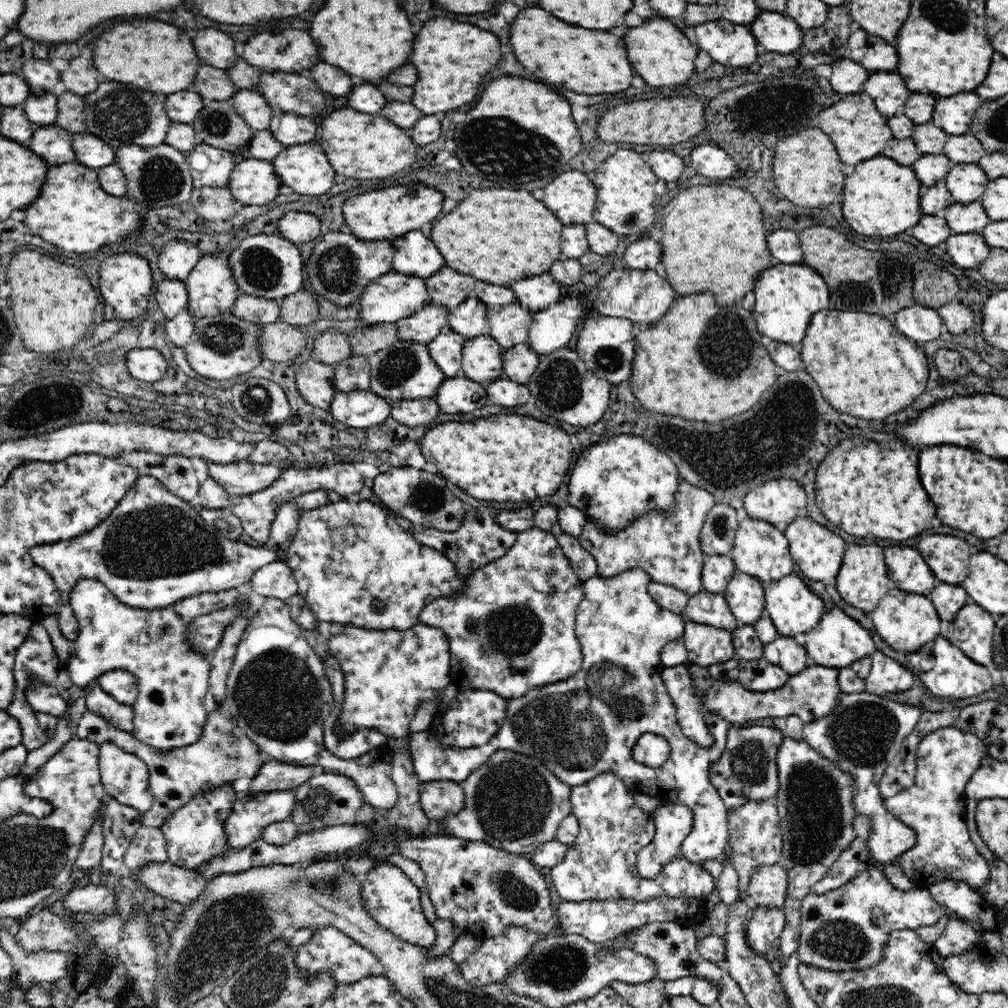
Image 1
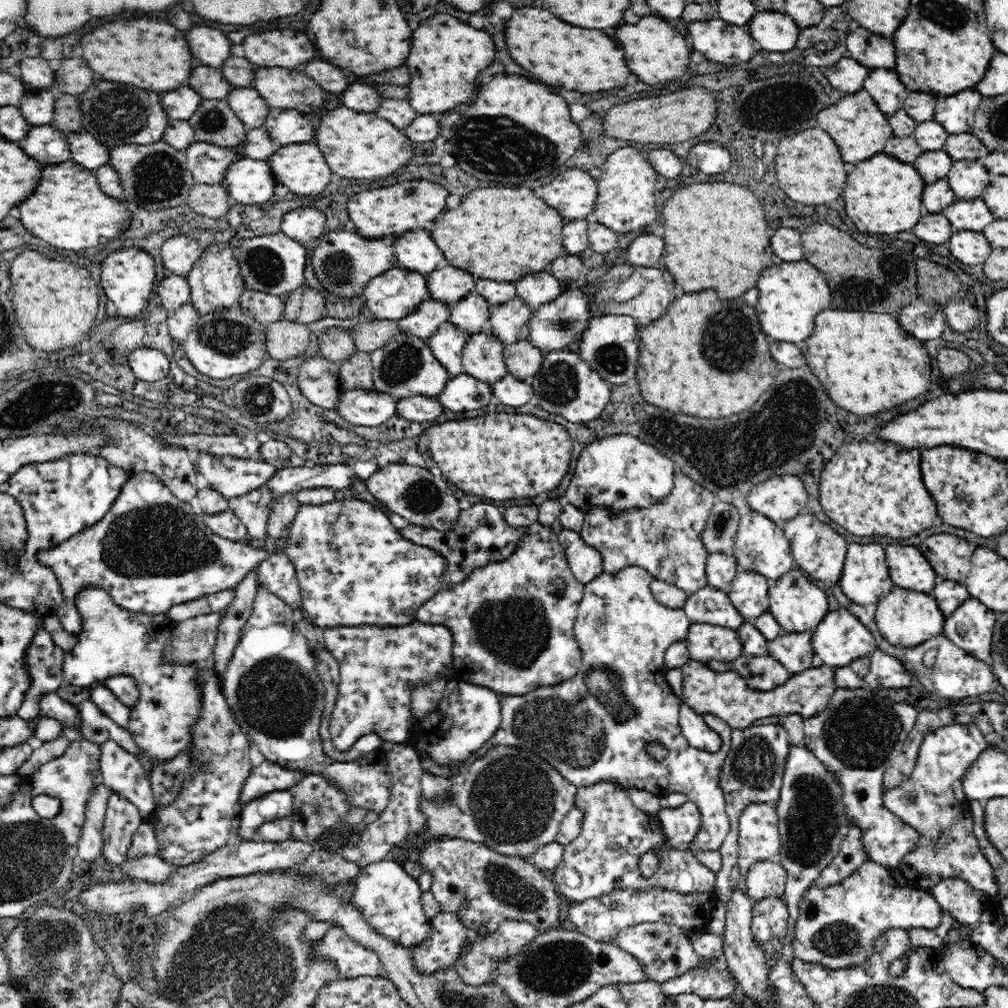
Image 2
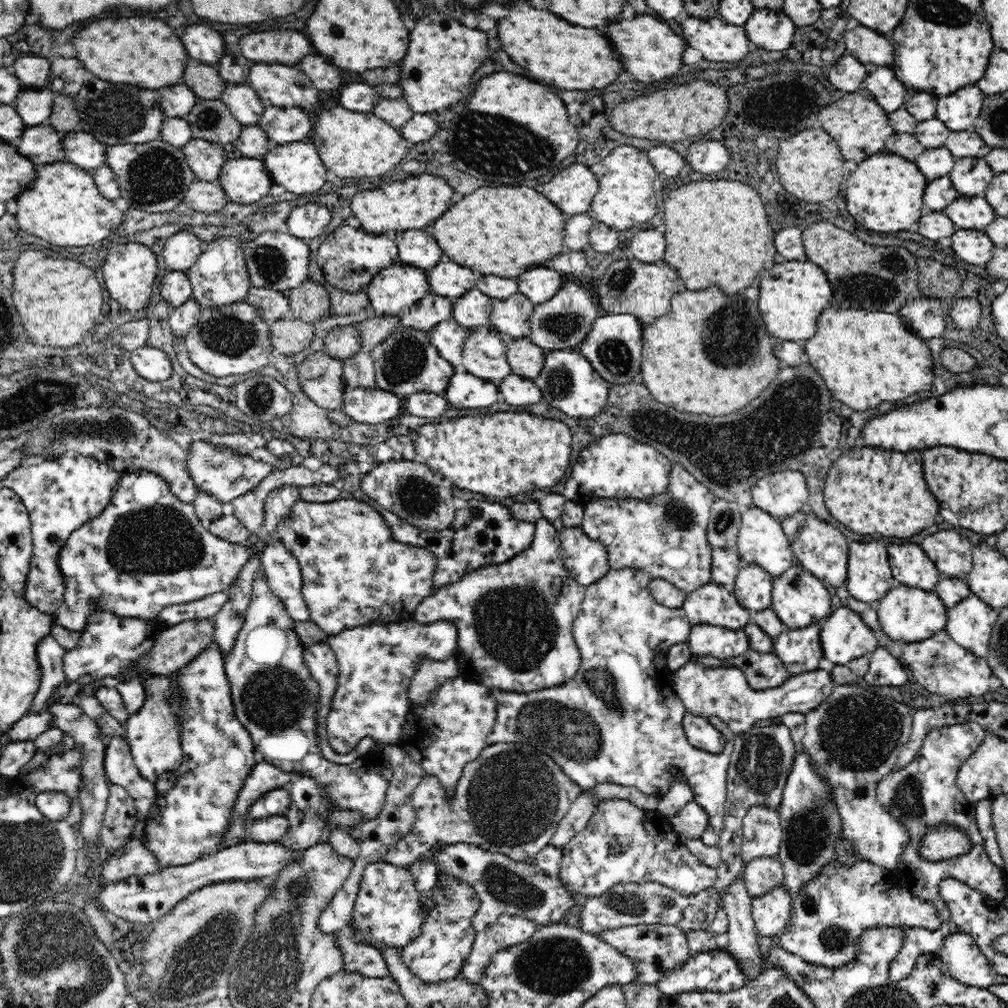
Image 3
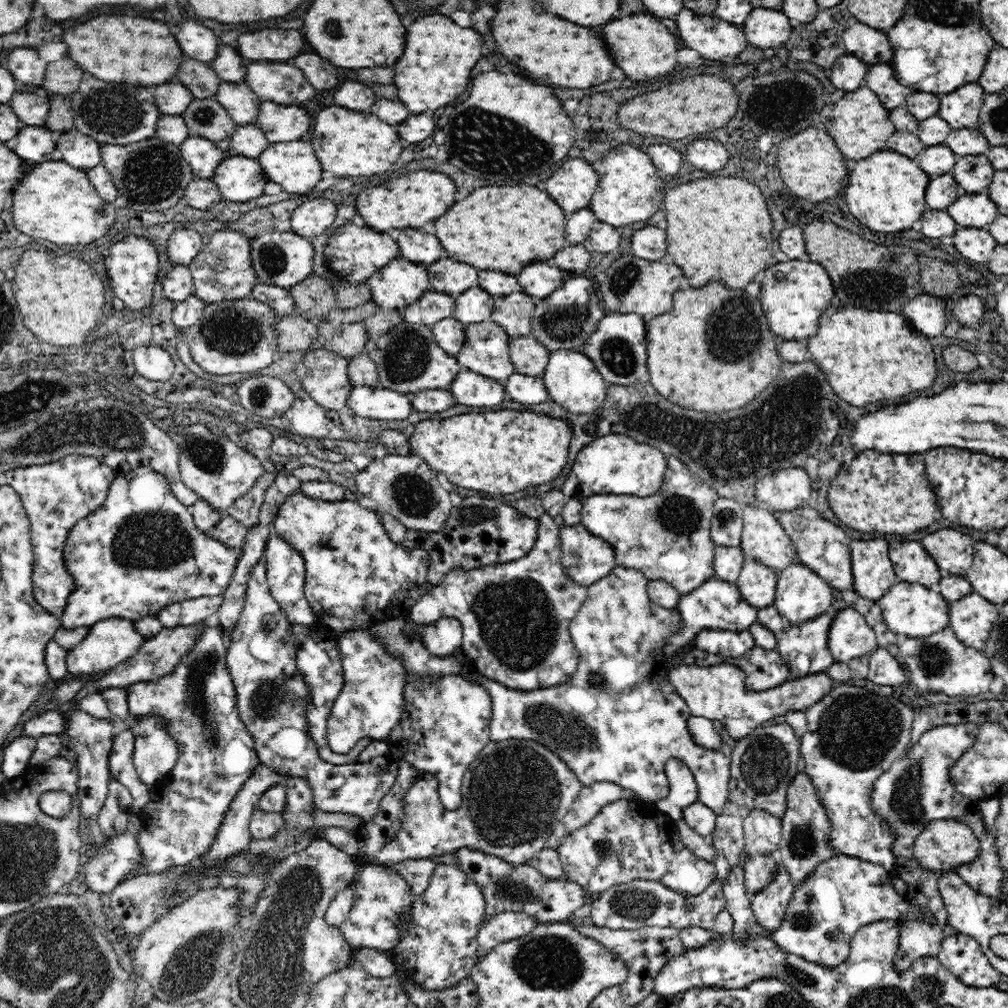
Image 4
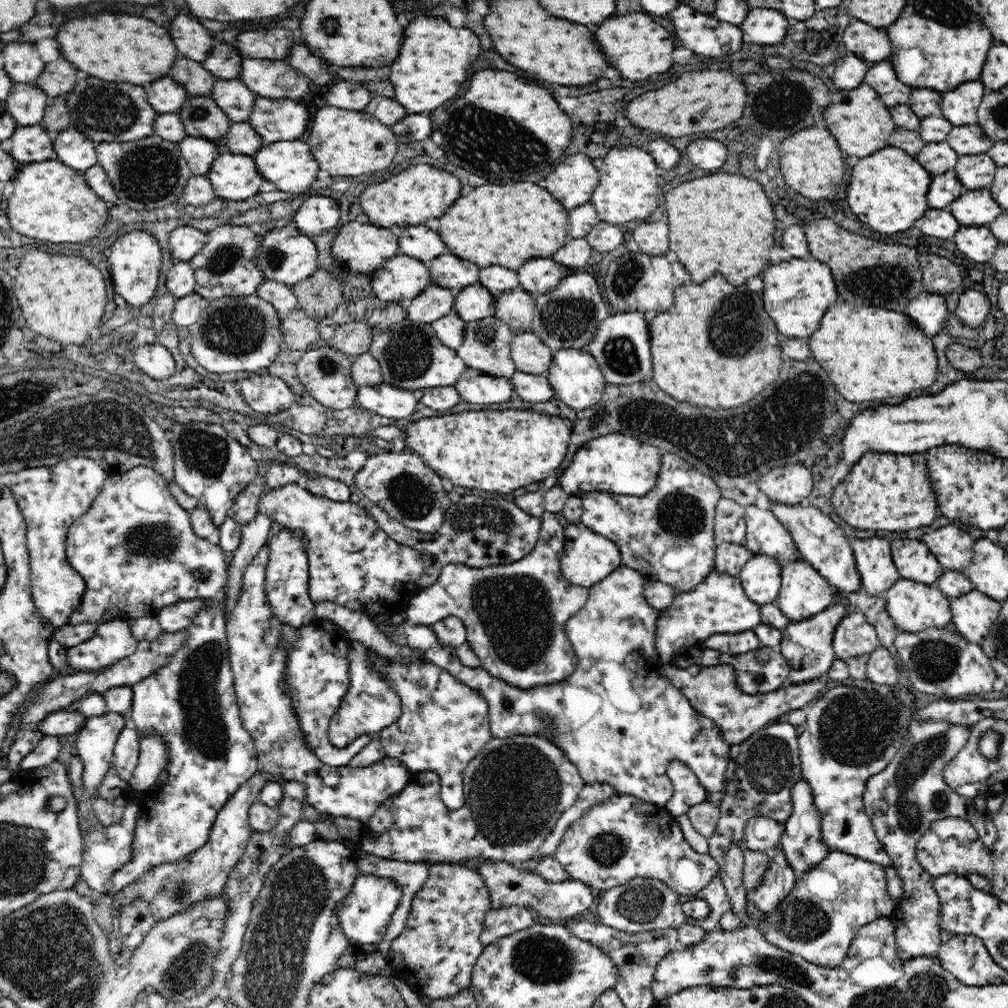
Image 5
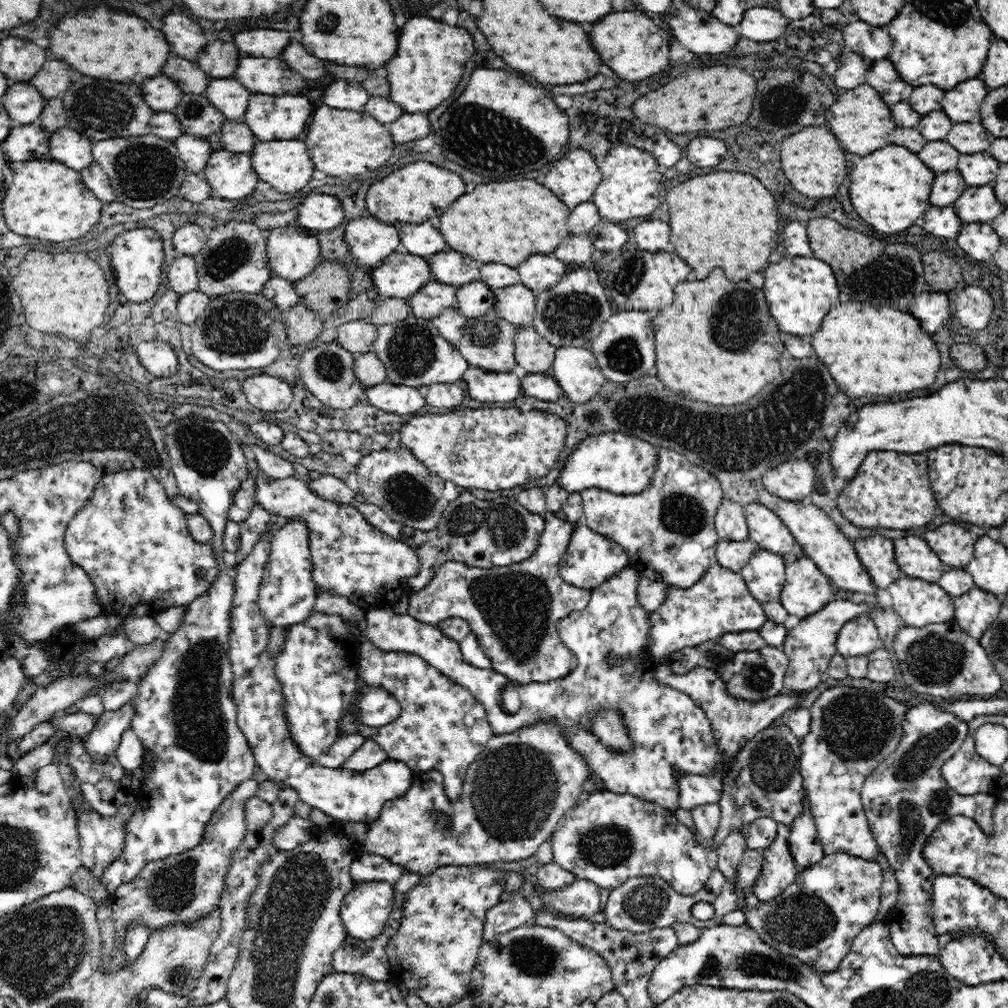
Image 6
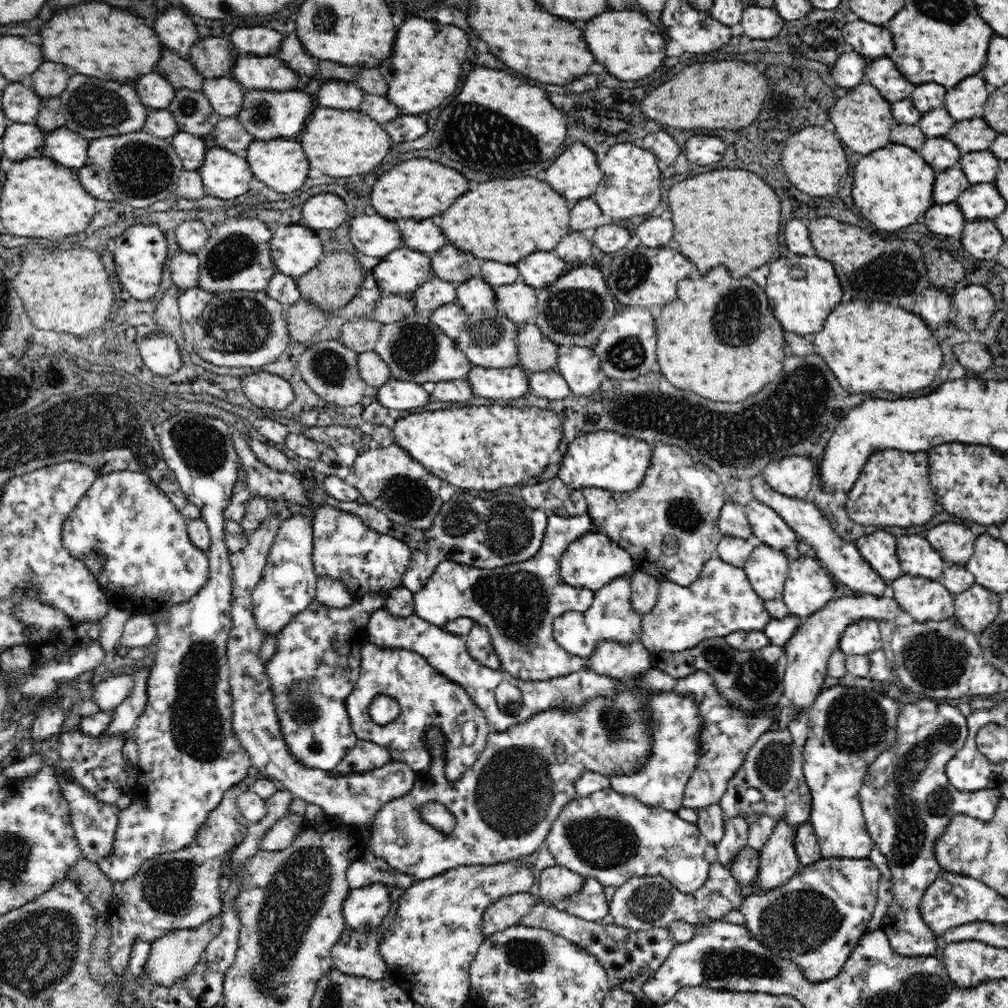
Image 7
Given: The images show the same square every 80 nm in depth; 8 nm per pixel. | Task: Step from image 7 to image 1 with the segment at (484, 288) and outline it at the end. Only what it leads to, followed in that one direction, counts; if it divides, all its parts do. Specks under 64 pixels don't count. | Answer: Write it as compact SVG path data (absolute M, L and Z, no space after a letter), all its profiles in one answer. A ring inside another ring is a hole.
M471 296L453 311L449 311L447 324L466 340L489 335L487 306L480 299Z

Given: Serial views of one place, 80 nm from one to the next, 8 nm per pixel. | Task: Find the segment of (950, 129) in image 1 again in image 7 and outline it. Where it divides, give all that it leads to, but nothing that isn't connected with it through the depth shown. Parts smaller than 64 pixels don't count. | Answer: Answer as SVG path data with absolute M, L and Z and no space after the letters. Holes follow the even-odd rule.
M973 75L947 89L943 106L955 121L967 121L982 116L990 91L980 75Z

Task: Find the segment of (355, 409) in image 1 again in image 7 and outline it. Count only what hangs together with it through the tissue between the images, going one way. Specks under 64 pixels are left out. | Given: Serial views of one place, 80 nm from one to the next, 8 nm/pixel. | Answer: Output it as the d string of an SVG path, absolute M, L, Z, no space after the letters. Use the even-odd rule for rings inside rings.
M392 378L378 387L376 399L386 408L408 412L412 408L422 408L432 401L431 394L422 385Z

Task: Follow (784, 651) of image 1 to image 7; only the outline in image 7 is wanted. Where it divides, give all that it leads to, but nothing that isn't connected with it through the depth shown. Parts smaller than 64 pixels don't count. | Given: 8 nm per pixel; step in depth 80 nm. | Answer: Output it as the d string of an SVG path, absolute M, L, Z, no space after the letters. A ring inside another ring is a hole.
M876 595L866 597L839 597L834 598L826 606L805 618L804 624L796 628L790 636L784 649L787 654L787 667L784 674L783 702L792 705L792 714L807 710L813 704L816 695L827 685L827 666L830 655L838 648L840 636L848 625L860 619L892 620L902 614L902 609L896 599L884 599Z

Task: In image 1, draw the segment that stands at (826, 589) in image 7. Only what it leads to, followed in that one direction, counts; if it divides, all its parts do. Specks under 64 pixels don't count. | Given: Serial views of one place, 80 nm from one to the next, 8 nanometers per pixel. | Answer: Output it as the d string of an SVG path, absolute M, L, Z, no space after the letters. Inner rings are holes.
M794 574L785 575L776 582L763 584L765 616L772 619L774 627L782 637L798 637L812 630L820 622L826 612L824 599L814 591L810 591L806 584Z

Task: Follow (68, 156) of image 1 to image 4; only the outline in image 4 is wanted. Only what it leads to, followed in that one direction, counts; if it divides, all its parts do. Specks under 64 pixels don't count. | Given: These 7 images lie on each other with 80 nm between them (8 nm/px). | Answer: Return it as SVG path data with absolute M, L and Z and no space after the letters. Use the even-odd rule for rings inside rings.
M22 125L20 134L16 136L16 146L12 148L22 160L28 162L46 162L56 154L57 133L42 126Z

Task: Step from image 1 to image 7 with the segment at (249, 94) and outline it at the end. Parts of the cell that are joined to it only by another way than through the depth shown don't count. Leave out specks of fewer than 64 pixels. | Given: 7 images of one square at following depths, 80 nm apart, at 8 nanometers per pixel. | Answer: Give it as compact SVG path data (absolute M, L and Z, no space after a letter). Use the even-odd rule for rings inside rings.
M232 77L206 79L202 90L216 114L222 118L237 116L245 91L240 82Z

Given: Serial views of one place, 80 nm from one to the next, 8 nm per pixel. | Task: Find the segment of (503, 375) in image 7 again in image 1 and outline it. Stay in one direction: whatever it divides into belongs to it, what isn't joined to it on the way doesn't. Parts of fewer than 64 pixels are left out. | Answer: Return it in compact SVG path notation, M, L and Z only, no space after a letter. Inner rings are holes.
M464 377L444 379L434 401L439 412L464 415L489 404L485 386Z

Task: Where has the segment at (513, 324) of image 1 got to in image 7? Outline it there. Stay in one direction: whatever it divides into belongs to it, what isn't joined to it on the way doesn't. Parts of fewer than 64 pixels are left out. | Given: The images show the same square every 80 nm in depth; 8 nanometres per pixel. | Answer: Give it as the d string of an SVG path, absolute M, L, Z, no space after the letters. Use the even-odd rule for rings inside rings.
M508 283L493 287L496 300L495 308L508 320L517 323L534 322L536 319L537 296L535 288L527 283Z

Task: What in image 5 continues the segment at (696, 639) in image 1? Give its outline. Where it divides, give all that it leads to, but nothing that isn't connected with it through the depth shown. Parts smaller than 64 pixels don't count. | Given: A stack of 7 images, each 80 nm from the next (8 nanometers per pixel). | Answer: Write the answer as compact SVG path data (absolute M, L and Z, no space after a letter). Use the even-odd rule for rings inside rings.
M745 630L737 633L712 634L706 641L701 643L712 650L721 651L724 654L739 655L759 649L762 644L756 633L752 630Z

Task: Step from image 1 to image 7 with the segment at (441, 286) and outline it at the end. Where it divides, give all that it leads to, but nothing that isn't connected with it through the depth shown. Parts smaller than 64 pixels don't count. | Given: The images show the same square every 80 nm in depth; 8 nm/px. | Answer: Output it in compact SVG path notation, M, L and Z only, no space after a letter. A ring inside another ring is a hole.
M447 244L430 257L434 276L446 282L460 284L481 276L481 260L454 245Z

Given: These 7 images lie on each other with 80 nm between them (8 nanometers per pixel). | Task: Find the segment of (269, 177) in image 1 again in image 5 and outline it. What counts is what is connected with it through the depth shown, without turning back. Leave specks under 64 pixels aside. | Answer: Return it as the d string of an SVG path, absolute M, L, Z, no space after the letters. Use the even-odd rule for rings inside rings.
M230 152L217 155L207 177L218 199L236 202L256 197L264 182L253 157Z

